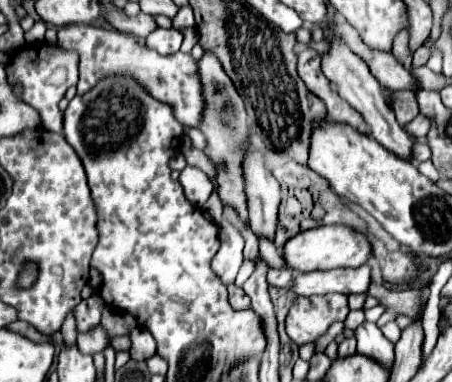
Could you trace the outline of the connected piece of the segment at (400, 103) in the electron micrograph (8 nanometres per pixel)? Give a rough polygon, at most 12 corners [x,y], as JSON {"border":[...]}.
{"border":[[394,91],[394,113],[400,125],[418,115],[412,91]]}

